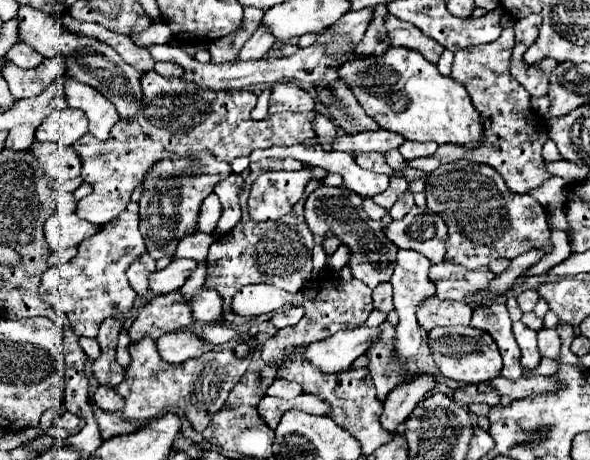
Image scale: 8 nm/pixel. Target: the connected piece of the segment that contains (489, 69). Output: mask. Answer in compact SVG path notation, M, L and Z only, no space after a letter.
M508 27L496 41L488 45L466 47L464 51L454 53L450 77L460 81L460 85L468 91L476 111L480 113L484 139L474 149L456 147L452 143L440 145L434 155L408 161L410 167L432 173L442 163L452 163L458 159L466 159L472 163L486 163L494 167L508 183L508 189L516 193L528 193L540 187L550 177L548 171L544 169L544 157L542 157L542 145L548 141L546 121L530 109L528 91L510 75L512 49L514 49L514 29Z

